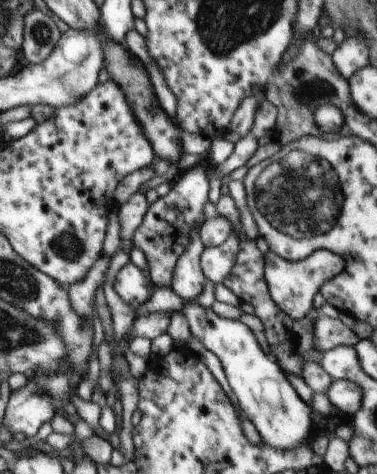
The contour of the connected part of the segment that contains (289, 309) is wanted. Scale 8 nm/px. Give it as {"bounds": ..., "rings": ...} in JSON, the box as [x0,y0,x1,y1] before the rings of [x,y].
{"bounds":[264,250,345,319],"rings":[[[328,250],[315,251],[307,259],[301,261],[287,261],[273,251],[264,254],[264,279],[267,283],[271,298],[275,304],[291,319],[303,319],[313,308],[313,299],[323,283],[331,280],[336,274],[345,269],[345,259]]]}

